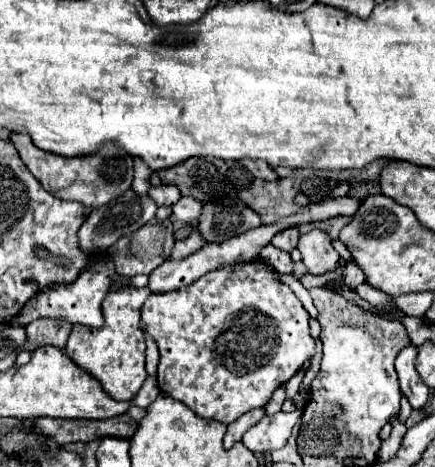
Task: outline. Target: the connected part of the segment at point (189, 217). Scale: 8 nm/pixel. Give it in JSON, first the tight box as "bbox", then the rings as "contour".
{"bbox":[173,197,201,223],"contour":[[[181,197],[175,205],[173,205],[173,217],[179,219],[179,221],[185,221],[185,223],[193,223],[197,221],[199,213],[201,213],[201,203],[191,199],[191,197]]]}

